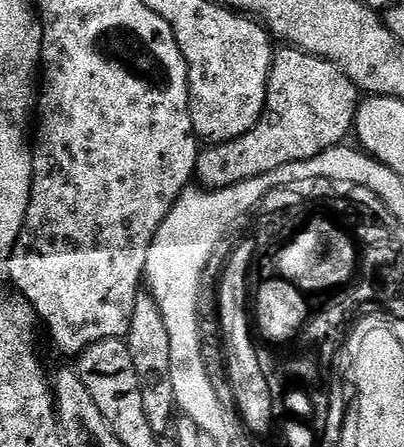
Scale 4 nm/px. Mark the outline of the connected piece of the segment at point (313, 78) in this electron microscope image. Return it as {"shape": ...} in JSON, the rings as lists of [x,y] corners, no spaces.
{"shape":[[[278,48],[273,55],[265,111],[259,123],[239,139],[202,148],[197,155],[196,180],[210,190],[226,189],[333,149],[354,132],[358,104],[356,83],[347,79],[339,67],[301,49]]]}

